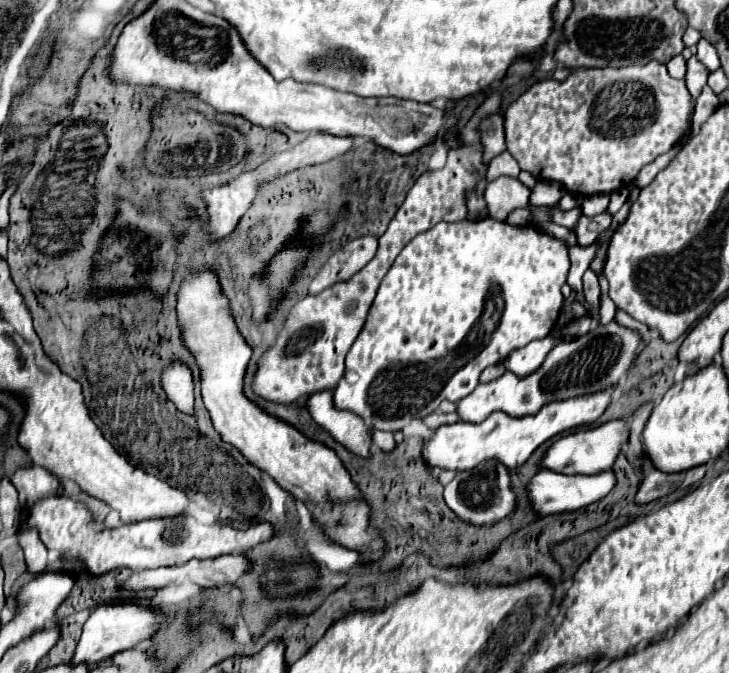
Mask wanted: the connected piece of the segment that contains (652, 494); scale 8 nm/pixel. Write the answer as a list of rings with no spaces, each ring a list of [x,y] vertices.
[[[644,456],[644,482],[636,494],[636,504],[648,504],[672,494],[678,488],[688,488],[702,480],[704,472],[706,466],[696,466],[694,470],[686,470],[686,474],[662,474],[656,472],[650,458]]]

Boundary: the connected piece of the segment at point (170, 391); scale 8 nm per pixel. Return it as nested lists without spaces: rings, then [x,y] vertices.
[[[184,362],[168,364],[160,374],[160,386],[178,412],[194,416],[194,380]]]

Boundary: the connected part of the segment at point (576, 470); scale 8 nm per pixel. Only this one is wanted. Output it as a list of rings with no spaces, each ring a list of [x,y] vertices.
[[[610,420],[594,428],[572,432],[568,436],[562,436],[550,446],[550,450],[542,460],[542,468],[558,470],[560,474],[598,474],[598,472],[610,470],[622,446],[628,442],[628,436],[630,436],[630,430],[626,428],[624,420]]]

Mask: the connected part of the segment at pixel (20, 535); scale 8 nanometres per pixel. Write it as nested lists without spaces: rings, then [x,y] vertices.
[[[22,523],[16,533],[19,546],[24,553],[25,564],[32,574],[40,574],[48,564],[48,550],[34,529],[22,530]]]

